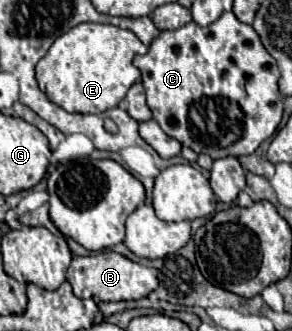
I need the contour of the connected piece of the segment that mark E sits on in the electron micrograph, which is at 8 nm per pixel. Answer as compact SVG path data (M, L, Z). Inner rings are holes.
M85 22L59 36L49 52L37 62L37 82L41 92L57 106L77 114L101 114L115 108L127 90L141 78L133 66L135 54L145 54L147 46L131 30L111 24Z

